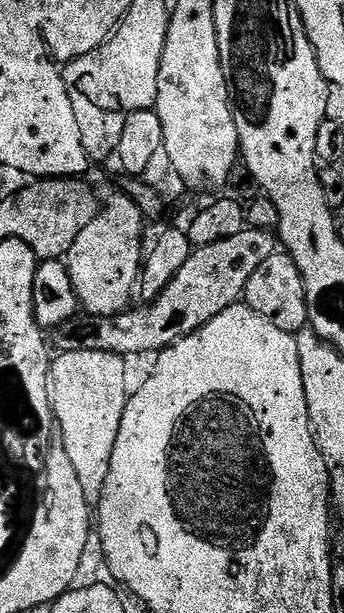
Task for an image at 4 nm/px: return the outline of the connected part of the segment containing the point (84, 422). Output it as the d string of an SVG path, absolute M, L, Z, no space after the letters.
M110 352L60 353L51 364L49 401L53 403L53 418L59 436L61 432L65 456L73 467L72 475L79 478L79 486L83 486L83 494L90 502L100 501L103 494L119 424L131 395L125 381L125 364L122 357Z

